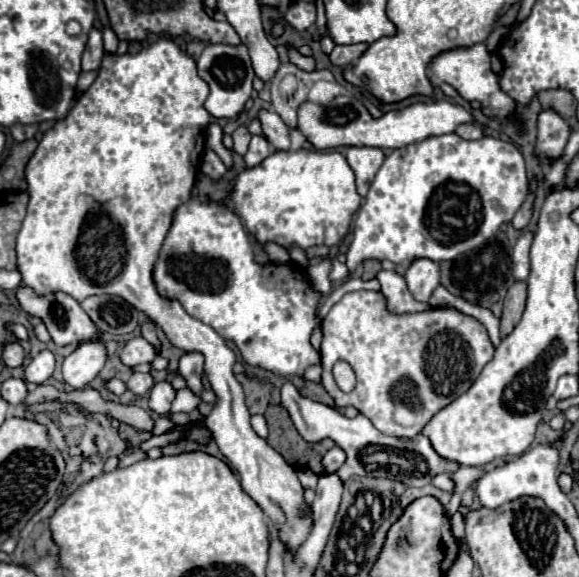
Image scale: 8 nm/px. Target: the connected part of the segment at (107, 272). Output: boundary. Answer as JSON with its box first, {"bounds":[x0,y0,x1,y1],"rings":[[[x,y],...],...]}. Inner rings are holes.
{"bounds":[17,38,313,558],"rings":[[[167,38],[157,40],[135,56],[105,54],[93,86],[77,98],[63,120],[43,134],[37,150],[27,162],[25,180],[29,206],[17,236],[17,270],[23,282],[39,294],[59,290],[73,296],[77,302],[93,294],[121,296],[131,306],[145,312],[175,346],[205,356],[205,374],[217,394],[215,408],[205,420],[207,428],[213,432],[223,456],[235,468],[243,490],[267,514],[277,538],[285,544],[287,556],[293,558],[313,530],[313,510],[305,500],[305,488],[295,468],[253,432],[243,388],[233,374],[235,352],[211,326],[189,316],[175,298],[161,296],[153,282],[153,268],[171,230],[173,214],[181,204],[191,200],[191,188],[205,148],[205,130],[211,120],[203,108],[207,96],[209,88],[199,78],[195,62]]]}

